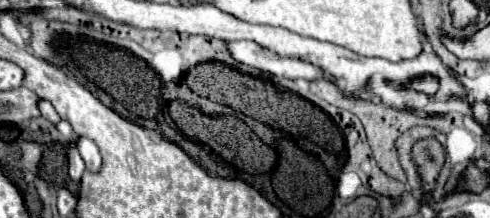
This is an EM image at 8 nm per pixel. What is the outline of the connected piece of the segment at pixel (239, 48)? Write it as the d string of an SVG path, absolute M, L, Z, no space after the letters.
M230 41L226 43L228 47L228 53L238 61L238 63L244 63L248 67L254 67L258 71L264 71L264 73L270 73L274 77L288 77L288 79L330 79L322 73L322 69L310 65L310 63L304 63L300 59L286 59L286 57L280 57L260 45L256 45L254 41Z

